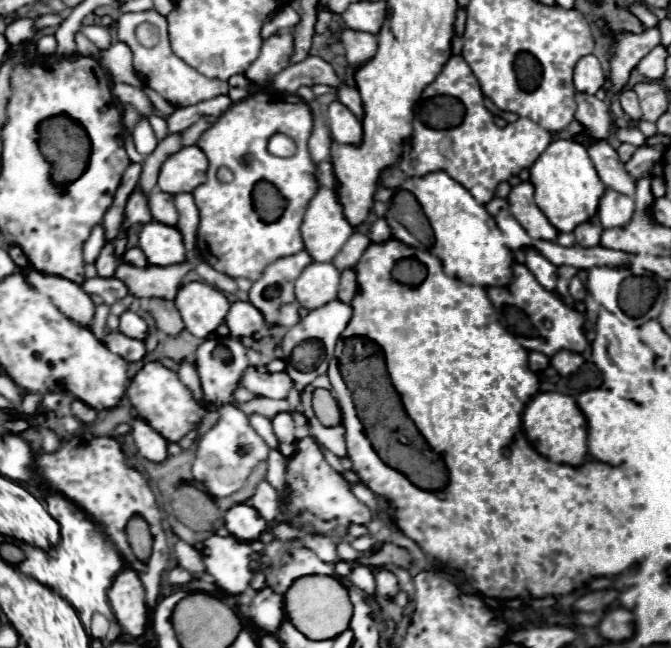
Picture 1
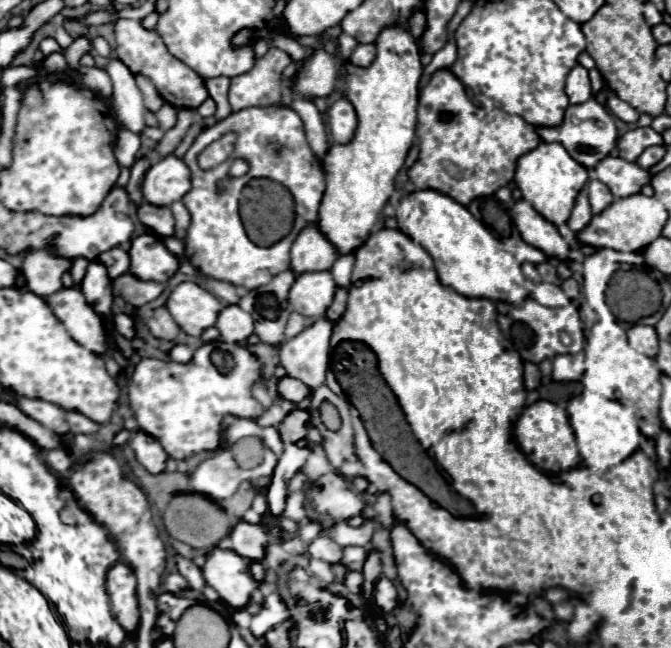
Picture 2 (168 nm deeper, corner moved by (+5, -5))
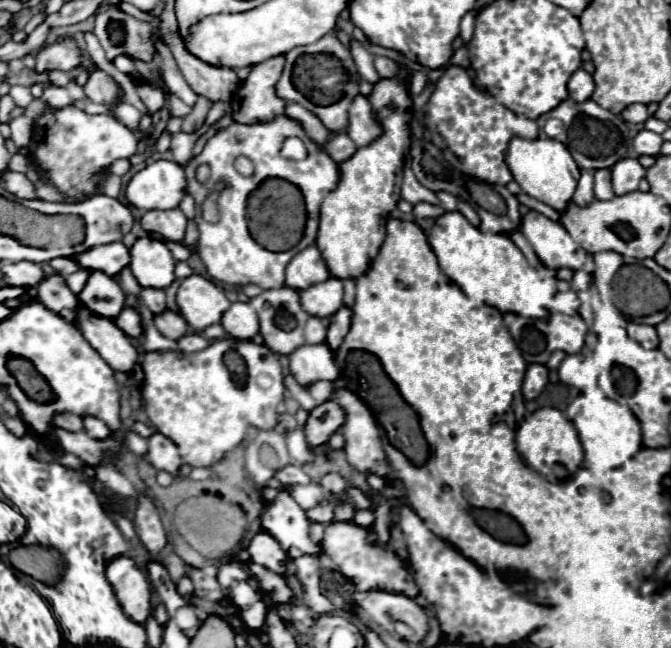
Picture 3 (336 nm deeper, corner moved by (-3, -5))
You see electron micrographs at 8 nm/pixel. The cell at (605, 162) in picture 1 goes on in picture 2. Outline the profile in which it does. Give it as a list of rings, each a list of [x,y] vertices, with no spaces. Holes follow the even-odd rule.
[[[607,156],[597,164],[595,178],[607,184],[615,198],[627,198],[649,184],[651,174],[635,162],[625,162],[619,156]]]

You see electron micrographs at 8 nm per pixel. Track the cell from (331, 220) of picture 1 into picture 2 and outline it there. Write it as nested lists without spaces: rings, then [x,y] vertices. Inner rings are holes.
[[[309,224],[291,246],[291,270],[295,274],[331,270],[337,256],[335,246],[319,232],[317,224]]]

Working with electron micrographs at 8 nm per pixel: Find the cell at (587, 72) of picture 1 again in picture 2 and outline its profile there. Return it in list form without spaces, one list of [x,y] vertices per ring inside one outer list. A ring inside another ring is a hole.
[[[577,64],[569,72],[565,92],[567,92],[567,98],[569,98],[571,104],[581,104],[581,102],[587,102],[591,98],[591,84],[589,84],[587,70],[583,66]]]

